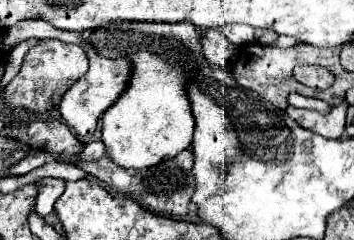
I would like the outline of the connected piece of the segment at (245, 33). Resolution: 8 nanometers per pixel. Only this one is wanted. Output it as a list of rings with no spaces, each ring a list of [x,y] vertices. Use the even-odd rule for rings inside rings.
[[[226,24],[222,30],[224,30],[224,34],[228,36],[228,40],[230,40],[232,44],[236,44],[236,46],[254,42],[254,28],[250,28],[250,26],[242,26],[242,24]]]

